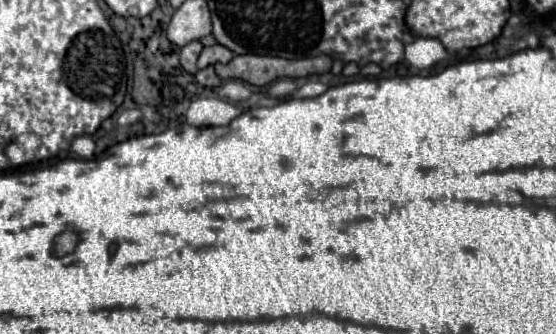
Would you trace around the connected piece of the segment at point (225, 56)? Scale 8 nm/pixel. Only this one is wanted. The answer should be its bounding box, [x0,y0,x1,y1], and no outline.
[197,45,233,69]

